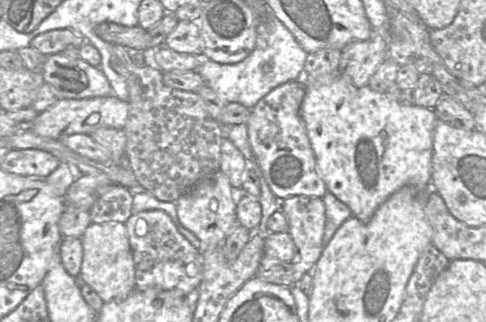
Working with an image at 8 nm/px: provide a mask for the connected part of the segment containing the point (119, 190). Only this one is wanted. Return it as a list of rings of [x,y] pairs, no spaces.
[[[118,184],[103,189],[89,210],[92,222],[125,223],[132,215],[133,192]]]

